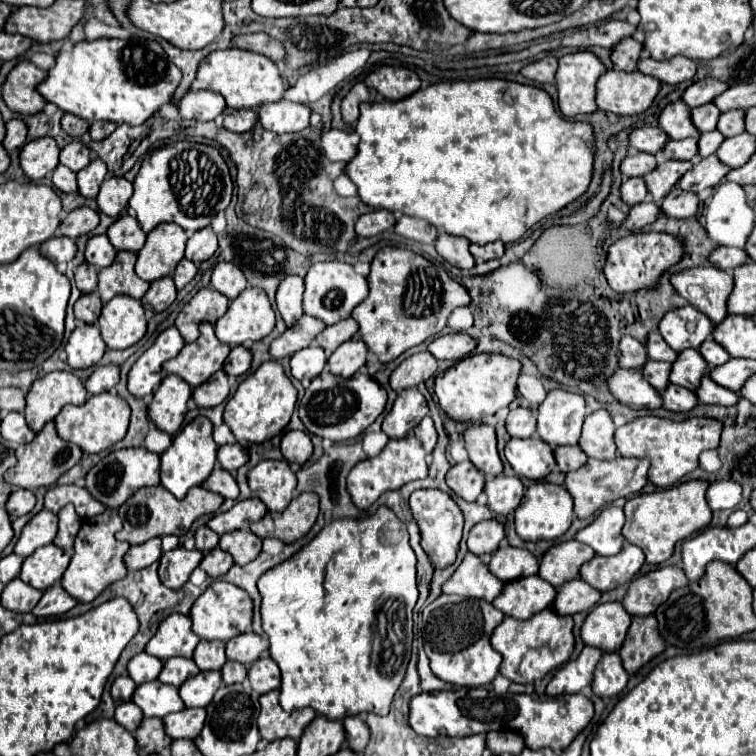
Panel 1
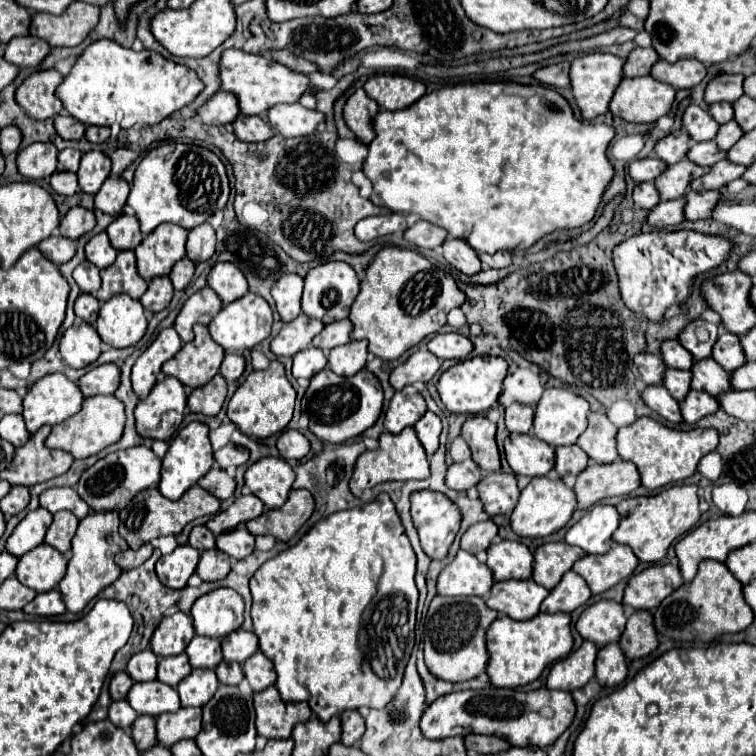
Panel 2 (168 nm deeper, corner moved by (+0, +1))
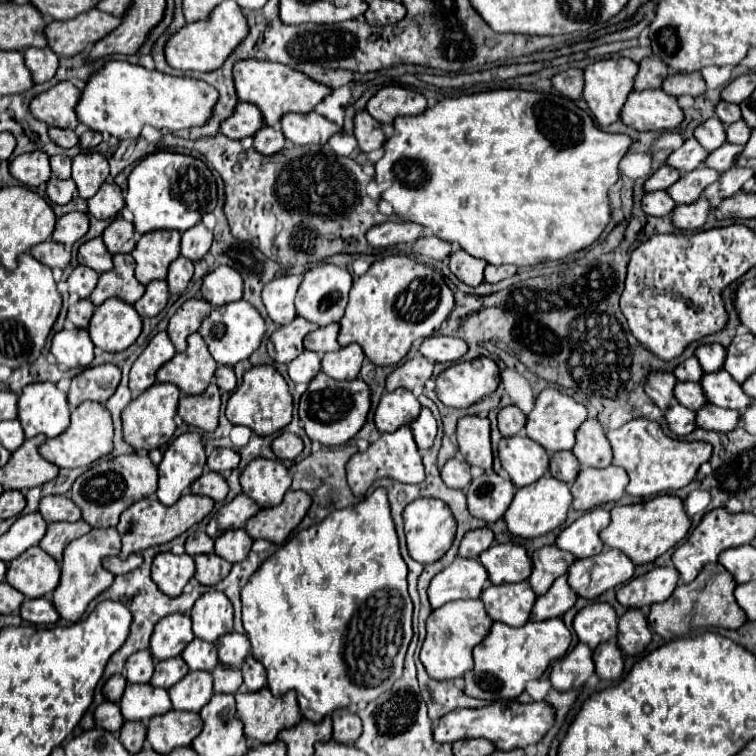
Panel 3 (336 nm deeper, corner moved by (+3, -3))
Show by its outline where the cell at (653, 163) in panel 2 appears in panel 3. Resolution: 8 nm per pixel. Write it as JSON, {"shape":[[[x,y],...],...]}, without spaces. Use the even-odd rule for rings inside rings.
{"shape":[[[664,164],[664,166],[660,166],[660,168],[658,168],[658,170],[644,182],[644,190],[646,190],[646,192],[666,190],[666,188],[672,186],[678,178],[680,178],[680,172]]]}

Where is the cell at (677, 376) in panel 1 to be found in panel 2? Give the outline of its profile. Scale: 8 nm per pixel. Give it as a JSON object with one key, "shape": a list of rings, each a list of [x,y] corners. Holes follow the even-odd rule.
{"shape":[[[713,358],[695,362],[691,372],[693,372],[693,390],[703,390],[711,396],[721,396],[733,390],[731,374],[725,372]]]}

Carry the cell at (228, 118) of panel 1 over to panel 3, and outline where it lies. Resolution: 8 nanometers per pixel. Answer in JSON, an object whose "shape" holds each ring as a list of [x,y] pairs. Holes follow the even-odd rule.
{"shape":[[[272,126],[260,128],[252,138],[254,138],[254,150],[262,154],[276,154],[284,148],[284,134],[274,130]]]}

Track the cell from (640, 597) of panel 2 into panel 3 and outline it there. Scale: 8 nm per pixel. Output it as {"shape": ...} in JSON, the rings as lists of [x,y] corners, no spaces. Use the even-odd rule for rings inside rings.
{"shape":[[[674,566],[652,568],[644,576],[632,578],[618,590],[618,602],[626,608],[652,606],[670,598],[672,590],[678,584],[678,570]]]}

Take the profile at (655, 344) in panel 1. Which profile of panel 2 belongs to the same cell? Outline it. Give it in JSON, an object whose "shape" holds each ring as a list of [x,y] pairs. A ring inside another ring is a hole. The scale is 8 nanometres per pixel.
{"shape":[[[665,340],[661,344],[661,352],[663,352],[663,360],[669,368],[689,370],[695,362],[693,356],[689,352],[685,352],[685,348],[681,344],[677,344],[677,340]]]}

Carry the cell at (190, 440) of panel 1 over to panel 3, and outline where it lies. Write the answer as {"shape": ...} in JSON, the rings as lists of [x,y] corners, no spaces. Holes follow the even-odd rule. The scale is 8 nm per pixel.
{"shape":[[[186,432],[178,436],[164,452],[158,466],[156,496],[162,504],[172,506],[190,488],[206,466],[206,452],[200,434]]]}

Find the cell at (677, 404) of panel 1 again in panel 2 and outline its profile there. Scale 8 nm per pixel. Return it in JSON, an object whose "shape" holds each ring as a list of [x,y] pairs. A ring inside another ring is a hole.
{"shape":[[[689,392],[689,396],[681,402],[681,414],[689,424],[695,424],[705,416],[715,414],[719,408],[719,400],[705,392]]]}

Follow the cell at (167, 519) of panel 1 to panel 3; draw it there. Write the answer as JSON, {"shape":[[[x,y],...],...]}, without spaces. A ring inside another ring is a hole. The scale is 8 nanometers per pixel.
{"shape":[[[186,492],[174,506],[162,506],[162,502],[158,502],[156,496],[134,502],[130,508],[126,508],[126,512],[122,512],[120,522],[116,526],[116,530],[122,538],[120,558],[126,560],[132,552],[142,552],[144,548],[170,542],[172,538],[186,532],[190,526],[202,522],[212,512],[212,508],[214,508],[214,500],[210,500],[208,496],[192,494],[192,492]]]}

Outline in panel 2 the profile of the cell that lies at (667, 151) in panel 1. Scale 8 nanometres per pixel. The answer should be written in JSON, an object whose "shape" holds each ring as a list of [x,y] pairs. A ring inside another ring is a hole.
{"shape":[[[699,142],[691,146],[687,158],[699,166],[713,166],[727,158],[727,150],[719,150],[715,142]]]}

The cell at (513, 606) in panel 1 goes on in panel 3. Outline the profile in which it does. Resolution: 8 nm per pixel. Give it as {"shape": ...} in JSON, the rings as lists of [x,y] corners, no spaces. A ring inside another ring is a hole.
{"shape":[[[528,582],[488,586],[482,592],[482,602],[492,620],[508,626],[524,626],[536,602],[536,594]]]}

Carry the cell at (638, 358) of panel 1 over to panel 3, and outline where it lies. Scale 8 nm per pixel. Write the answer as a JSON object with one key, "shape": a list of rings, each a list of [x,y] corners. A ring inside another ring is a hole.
{"shape":[[[650,372],[648,374],[648,382],[646,382],[646,394],[654,400],[654,404],[664,412],[672,398],[674,398],[674,384],[676,384],[676,376],[672,372]]]}

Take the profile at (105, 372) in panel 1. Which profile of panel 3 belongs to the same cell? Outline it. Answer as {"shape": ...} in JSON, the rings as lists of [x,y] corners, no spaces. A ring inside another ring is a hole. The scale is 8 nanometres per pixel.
{"shape":[[[100,364],[82,370],[72,378],[68,402],[72,408],[80,406],[84,400],[94,400],[106,404],[106,400],[114,394],[120,382],[120,368],[114,364]]]}

